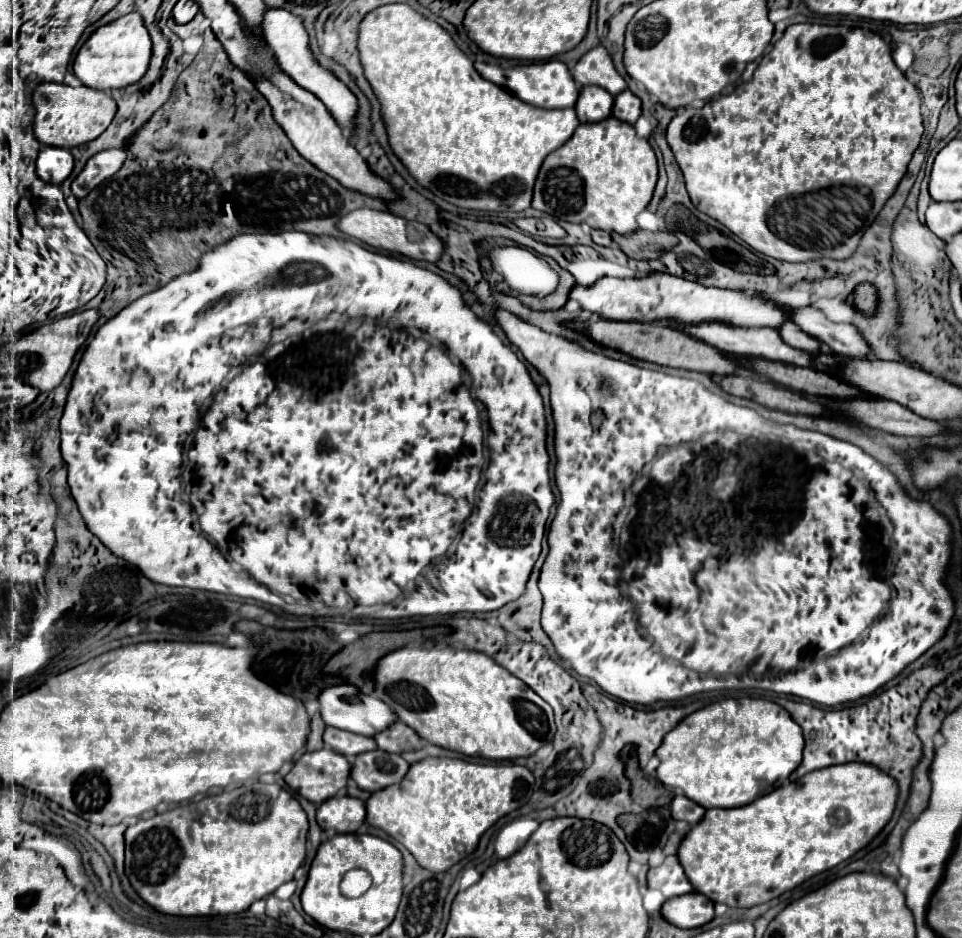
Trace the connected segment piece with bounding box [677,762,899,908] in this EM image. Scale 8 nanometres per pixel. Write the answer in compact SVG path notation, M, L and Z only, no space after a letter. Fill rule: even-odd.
M865 762L827 766L825 770L813 770L813 774L805 774L805 778L775 788L773 792L757 798L747 806L729 810L707 810L703 820L695 824L681 842L677 856L695 892L701 892L713 902L723 902L733 908L751 908L769 902L787 890L793 890L815 874L831 870L839 862L851 858L855 852L865 848L891 820L897 798L897 780L889 778L889 774L881 774L877 766L865 766ZM699 854L705 854L705 858L701 860ZM707 854L713 854L713 864L709 862Z

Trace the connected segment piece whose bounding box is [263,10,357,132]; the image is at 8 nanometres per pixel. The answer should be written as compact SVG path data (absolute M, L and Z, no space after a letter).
M267 10L265 20L263 20L263 38L271 50L277 66L281 66L281 72L285 72L289 78L293 78L293 82L301 82L301 88L305 88L313 96L317 96L325 104L325 108L331 112L331 116L337 120L337 124L345 132L351 132L353 118L357 112L357 98L351 94L351 90L343 82L339 82L331 72L323 70L315 62L315 58L309 50L309 38L303 28L303 20L299 16L289 14L287 10Z

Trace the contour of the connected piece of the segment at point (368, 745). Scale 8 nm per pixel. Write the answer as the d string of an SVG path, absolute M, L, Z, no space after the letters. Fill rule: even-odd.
M327 728L323 740L325 740L325 746L337 750L339 754L345 754L349 758L349 762L353 762L359 754L377 748L373 738L359 736L359 734L347 732L347 730L339 730L339 728Z

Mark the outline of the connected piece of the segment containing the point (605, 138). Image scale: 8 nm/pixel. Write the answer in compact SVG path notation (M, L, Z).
M605 118L593 124L579 124L569 142L565 142L559 150L553 150L541 164L541 170L535 180L533 188L533 202L535 210L547 212L557 220L565 222L585 222L591 228L599 228L605 232L629 234L637 230L635 216L643 212L653 196L653 188L657 182L657 158L653 148L645 138L639 138L635 128L627 122L617 118Z

